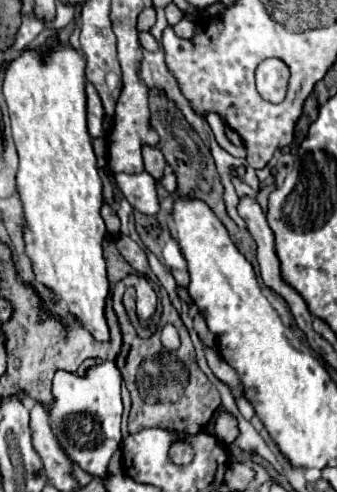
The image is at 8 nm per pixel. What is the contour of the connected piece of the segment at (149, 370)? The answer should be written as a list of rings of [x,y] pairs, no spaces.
[[[117,284],[112,290],[113,309],[118,317],[118,323],[120,323],[120,331],[122,331],[122,351],[116,357],[116,365],[132,395],[128,433],[136,433],[146,427],[160,427],[160,429],[168,429],[168,431],[176,431],[176,433],[196,435],[212,419],[214,407],[220,405],[220,395],[218,395],[216,387],[200,371],[190,335],[188,335],[178,311],[170,305],[168,293],[164,288],[161,290],[160,296],[163,307],[160,323],[162,325],[170,323],[178,329],[180,339],[182,339],[182,349],[176,349],[176,351],[164,349],[158,335],[152,335],[150,339],[140,339],[123,306],[123,292],[122,294],[117,293]]]

